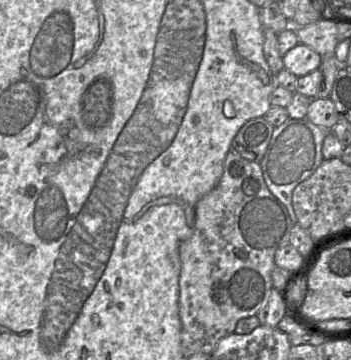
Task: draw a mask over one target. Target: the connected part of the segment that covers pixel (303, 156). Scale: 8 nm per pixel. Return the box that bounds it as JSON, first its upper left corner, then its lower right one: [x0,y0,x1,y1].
[259,117,331,225]

